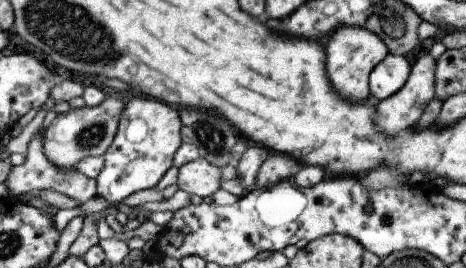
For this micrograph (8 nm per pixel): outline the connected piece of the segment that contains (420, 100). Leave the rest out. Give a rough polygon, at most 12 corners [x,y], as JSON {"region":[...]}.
{"region":[[421,52],[401,88],[376,104],[385,135],[413,127],[434,96],[436,62]]}

